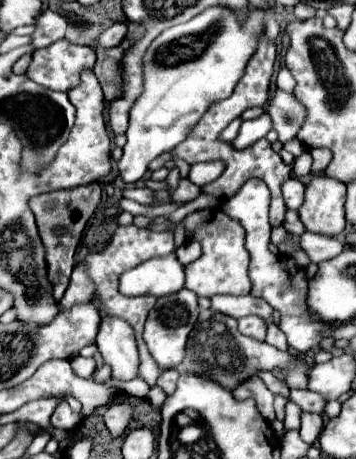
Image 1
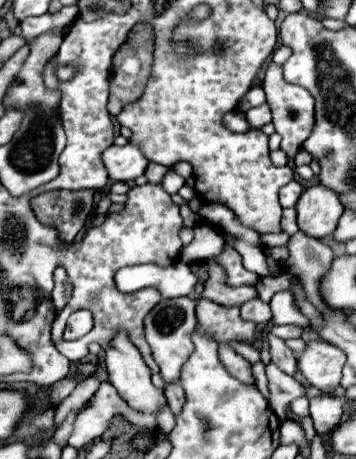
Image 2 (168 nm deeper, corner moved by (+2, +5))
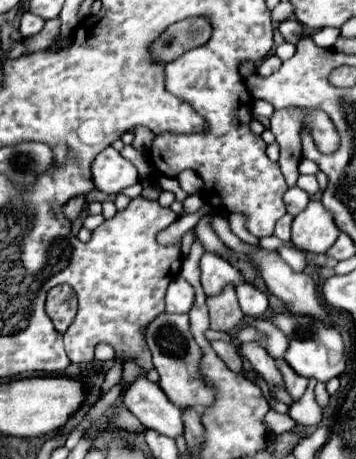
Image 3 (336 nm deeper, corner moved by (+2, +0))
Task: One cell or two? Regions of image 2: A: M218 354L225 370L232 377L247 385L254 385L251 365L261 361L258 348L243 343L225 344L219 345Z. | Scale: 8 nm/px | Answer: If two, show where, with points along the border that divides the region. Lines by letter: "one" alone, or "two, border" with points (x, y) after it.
A: two, border (232, 345), (241, 355), (250, 365)

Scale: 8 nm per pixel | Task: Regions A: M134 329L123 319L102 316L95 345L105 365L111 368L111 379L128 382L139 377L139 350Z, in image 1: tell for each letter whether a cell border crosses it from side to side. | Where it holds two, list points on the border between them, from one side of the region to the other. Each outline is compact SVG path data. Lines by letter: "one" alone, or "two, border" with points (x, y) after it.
A: one

